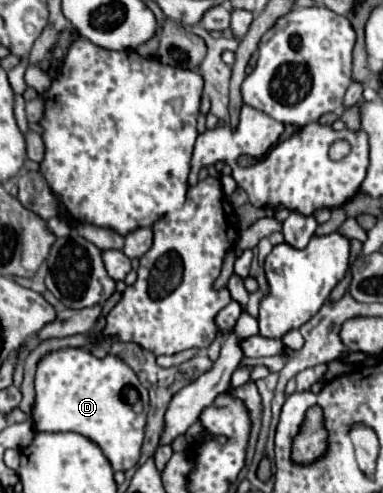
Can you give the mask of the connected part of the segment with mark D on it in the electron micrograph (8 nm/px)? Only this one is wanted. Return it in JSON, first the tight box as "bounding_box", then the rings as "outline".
{"bounding_box":[31,349,147,471],"outline":[[[63,349],[43,357],[37,365],[35,391],[37,399],[31,411],[33,425],[39,431],[75,431],[97,443],[115,471],[127,471],[137,465],[143,443],[145,411],[135,413],[123,391],[133,387],[141,403],[147,407],[147,391],[137,381],[137,375],[121,359],[107,355],[99,359],[85,349]]]}

